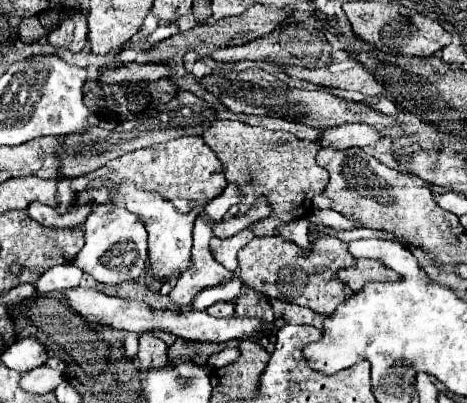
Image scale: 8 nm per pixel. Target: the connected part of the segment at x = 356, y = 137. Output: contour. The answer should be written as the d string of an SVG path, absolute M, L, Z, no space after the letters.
M343 124L343 126L337 126L337 128L325 130L325 136L321 136L319 144L345 150L345 148L351 148L351 146L365 148L365 146L371 146L371 144L383 140L383 138L385 136L373 126L367 126L367 124Z

